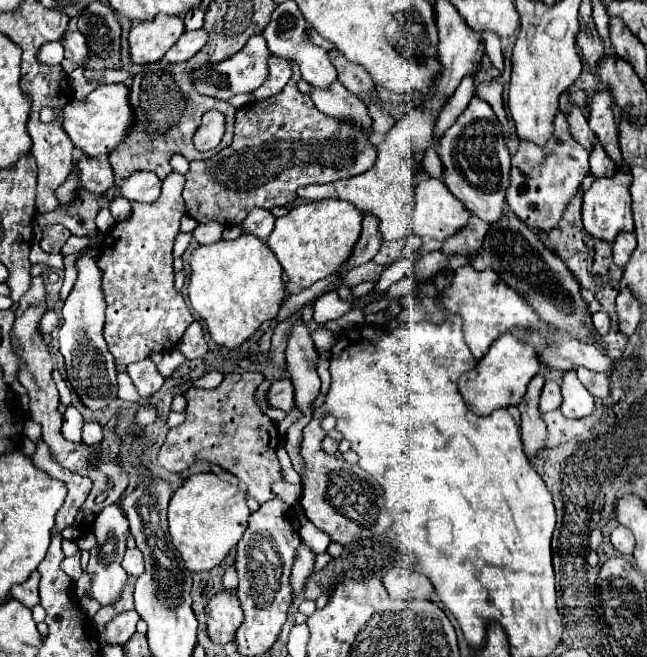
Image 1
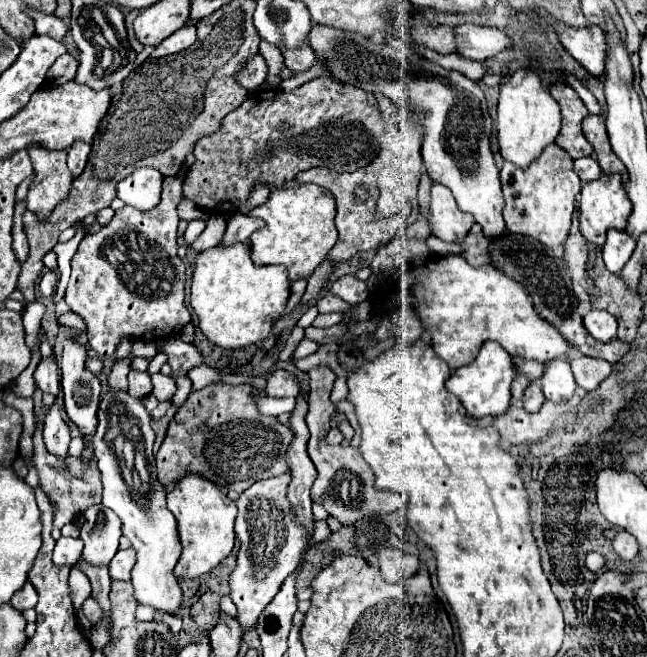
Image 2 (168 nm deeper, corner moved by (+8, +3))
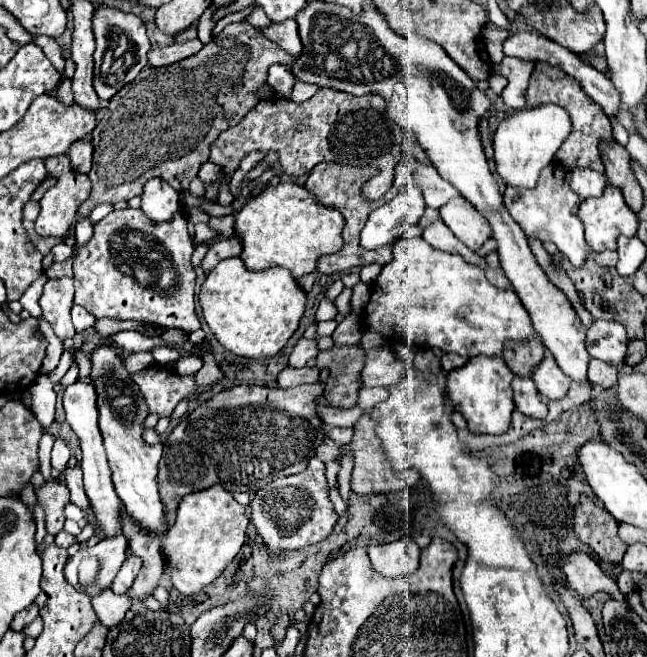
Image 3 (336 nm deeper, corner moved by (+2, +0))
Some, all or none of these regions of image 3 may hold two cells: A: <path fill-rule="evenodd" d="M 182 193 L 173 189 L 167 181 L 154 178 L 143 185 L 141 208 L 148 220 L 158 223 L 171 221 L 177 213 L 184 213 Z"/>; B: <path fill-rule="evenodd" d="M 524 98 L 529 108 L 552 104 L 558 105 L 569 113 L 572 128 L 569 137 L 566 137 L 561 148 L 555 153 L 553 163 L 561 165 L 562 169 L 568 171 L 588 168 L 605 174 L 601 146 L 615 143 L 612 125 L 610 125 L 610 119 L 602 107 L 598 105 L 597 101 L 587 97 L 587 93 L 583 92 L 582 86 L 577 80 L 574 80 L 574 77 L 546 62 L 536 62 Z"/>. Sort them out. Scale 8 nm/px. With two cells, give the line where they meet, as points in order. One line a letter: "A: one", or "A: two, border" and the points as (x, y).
A: one
B: one

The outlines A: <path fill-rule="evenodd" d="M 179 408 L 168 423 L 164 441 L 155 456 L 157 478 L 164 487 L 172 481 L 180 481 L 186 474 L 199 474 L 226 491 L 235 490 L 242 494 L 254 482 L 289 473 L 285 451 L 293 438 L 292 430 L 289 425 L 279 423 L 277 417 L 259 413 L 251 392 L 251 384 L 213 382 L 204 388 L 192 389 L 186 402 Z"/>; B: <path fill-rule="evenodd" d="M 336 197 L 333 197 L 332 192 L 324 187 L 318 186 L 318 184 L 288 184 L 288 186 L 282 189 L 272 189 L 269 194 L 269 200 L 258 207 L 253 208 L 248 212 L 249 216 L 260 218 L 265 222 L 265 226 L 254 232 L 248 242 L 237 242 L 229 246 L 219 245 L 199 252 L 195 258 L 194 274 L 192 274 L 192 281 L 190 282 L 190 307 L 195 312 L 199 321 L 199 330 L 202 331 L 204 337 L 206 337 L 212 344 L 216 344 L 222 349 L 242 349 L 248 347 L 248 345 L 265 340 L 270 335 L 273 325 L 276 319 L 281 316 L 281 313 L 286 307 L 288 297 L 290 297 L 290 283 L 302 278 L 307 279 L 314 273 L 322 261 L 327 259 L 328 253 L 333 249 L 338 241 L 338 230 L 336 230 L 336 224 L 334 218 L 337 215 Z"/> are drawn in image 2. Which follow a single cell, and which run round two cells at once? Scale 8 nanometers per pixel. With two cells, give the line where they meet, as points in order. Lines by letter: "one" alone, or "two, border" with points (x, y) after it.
A: one
B: two, border (248, 242), (250, 257), (253, 261), (257, 264), (283, 265), (286, 275), (291, 281)

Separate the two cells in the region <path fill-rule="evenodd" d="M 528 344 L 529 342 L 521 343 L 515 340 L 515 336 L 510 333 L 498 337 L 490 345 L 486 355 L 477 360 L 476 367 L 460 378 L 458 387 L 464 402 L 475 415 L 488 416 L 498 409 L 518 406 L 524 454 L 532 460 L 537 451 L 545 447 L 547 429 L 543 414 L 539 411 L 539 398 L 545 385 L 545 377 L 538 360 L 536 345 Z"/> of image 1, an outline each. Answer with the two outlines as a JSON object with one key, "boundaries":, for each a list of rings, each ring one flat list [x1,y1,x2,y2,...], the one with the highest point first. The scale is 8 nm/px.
{"boundaries":[[[506,333,493,341,482,359,477,360,476,367,466,372,458,382,459,391,464,402,475,415,488,416,498,409,509,409,519,405,532,377,541,372,536,345,528,345,515,340,515,336]],[[541,371,532,377,522,401,517,405,521,414,519,420,521,441,524,454,529,457,529,460,537,455,538,450,545,447,547,429,543,414,539,411,539,398,543,385,545,385,545,377]]]}

